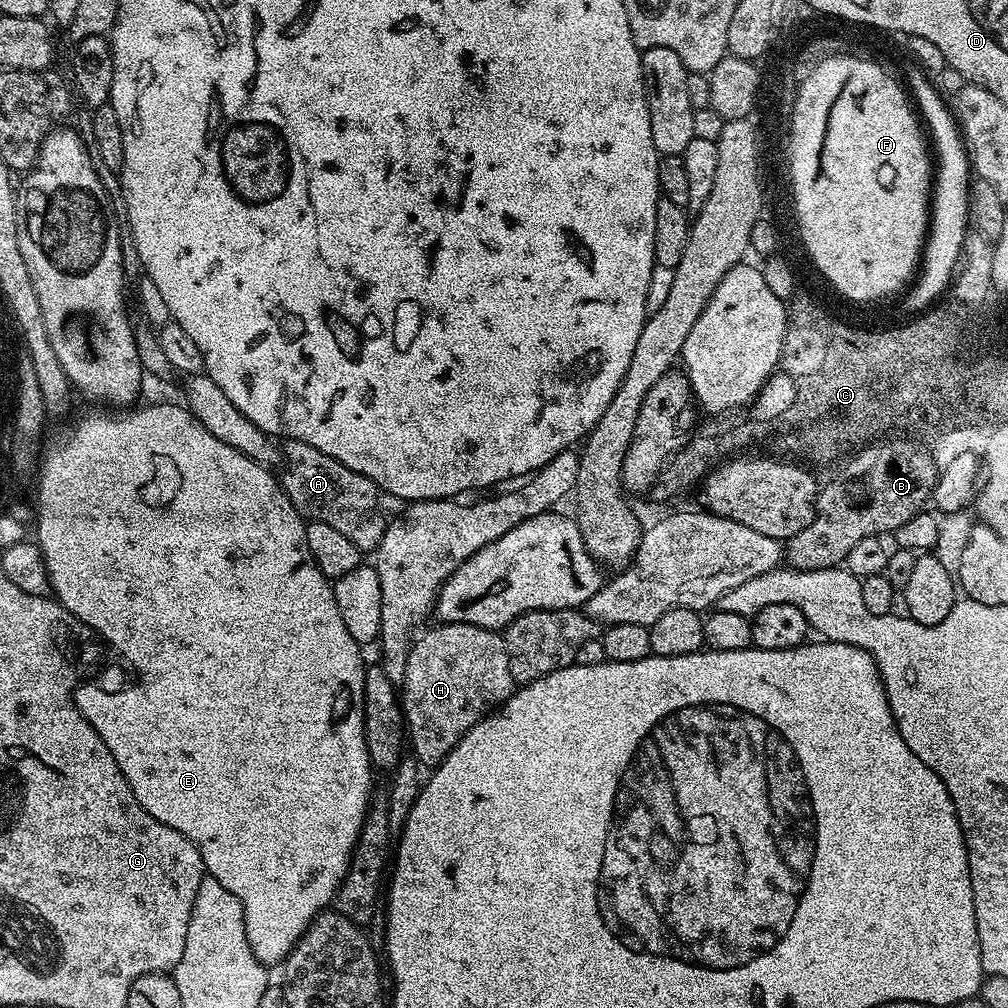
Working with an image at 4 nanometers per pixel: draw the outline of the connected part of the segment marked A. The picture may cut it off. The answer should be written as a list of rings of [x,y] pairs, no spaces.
[[[285,439],[279,447],[280,487],[288,495],[298,516],[308,522],[317,520],[321,524],[329,524],[334,526],[334,530],[346,532],[353,538],[359,537],[364,519],[376,504],[378,489],[374,481],[301,440]]]

